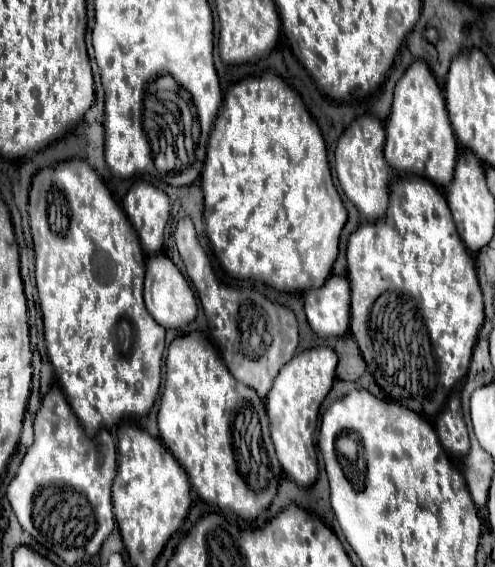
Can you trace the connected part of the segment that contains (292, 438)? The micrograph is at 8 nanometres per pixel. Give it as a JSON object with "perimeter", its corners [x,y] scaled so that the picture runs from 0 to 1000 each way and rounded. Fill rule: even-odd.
{"perimeter":[[[634,612],[598,623],[594,633],[562,658],[541,700],[537,728],[545,739],[545,764],[558,788],[562,813],[574,834],[598,855],[622,859],[642,841],[642,810],[634,795],[634,760],[642,750],[646,711],[671,686],[679,668],[679,619],[667,612]]]}

